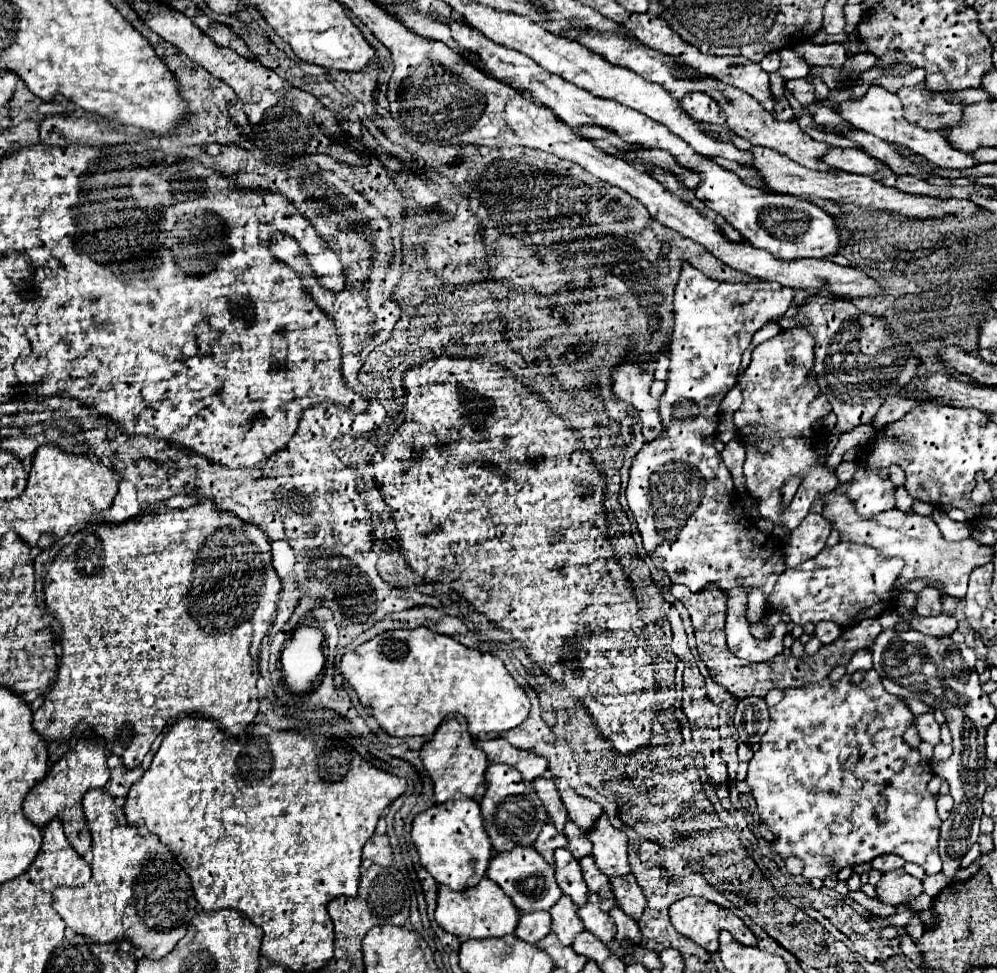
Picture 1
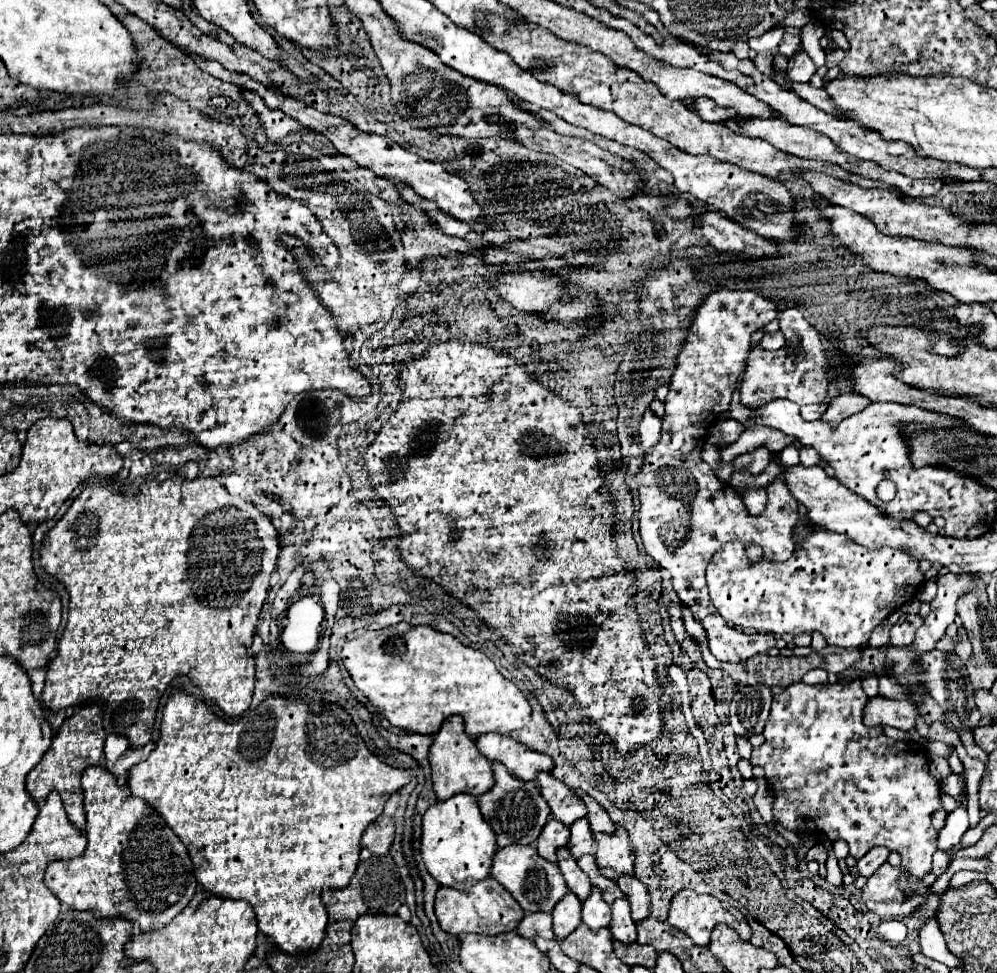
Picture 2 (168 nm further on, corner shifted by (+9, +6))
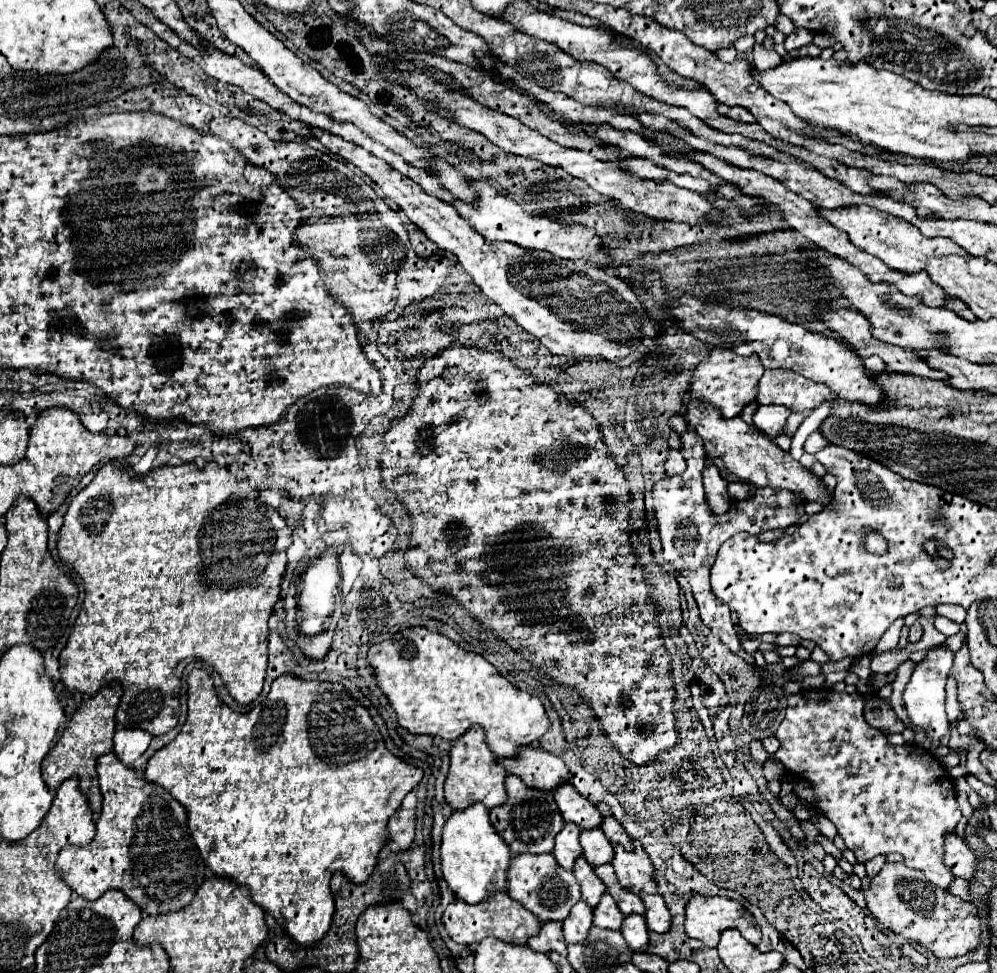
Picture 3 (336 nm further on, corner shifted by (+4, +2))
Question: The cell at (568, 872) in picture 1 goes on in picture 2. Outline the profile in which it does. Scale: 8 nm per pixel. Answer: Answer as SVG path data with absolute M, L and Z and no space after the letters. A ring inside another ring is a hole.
M567 847L557 849L557 865L561 869L561 875L565 877L569 891L575 893L581 901L585 901L591 893L591 883L589 883L589 877L579 869L577 861L567 851Z

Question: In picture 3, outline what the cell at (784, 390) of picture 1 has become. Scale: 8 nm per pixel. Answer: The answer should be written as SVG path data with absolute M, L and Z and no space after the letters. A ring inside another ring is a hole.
M768 369L758 383L758 405L780 403L792 411L812 411L830 399L830 389L788 369Z

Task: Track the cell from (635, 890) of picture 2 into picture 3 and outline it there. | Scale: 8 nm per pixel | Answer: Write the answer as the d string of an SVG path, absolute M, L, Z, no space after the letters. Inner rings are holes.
M642 893L642 899L646 903L646 925L650 931L656 931L656 933L666 933L672 925L672 917L670 917L670 911L664 903L664 899L654 893L654 895L646 895Z

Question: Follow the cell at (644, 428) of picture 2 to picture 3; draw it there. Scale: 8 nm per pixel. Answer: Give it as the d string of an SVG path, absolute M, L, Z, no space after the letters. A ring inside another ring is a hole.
M670 449L668 463L666 463L666 475L678 475L678 473L684 473L684 471L686 471L686 459L682 457L680 451Z

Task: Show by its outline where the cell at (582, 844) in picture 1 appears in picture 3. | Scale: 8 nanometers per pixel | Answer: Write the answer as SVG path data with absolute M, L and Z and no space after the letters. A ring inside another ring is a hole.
M602 829L582 831L580 843L582 843L582 849L584 849L584 857L592 867L612 863L614 845L608 841L608 837L602 833Z

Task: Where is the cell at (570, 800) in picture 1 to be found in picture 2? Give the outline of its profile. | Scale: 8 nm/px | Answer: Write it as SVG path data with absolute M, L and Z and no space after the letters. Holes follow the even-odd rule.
M583 795L581 797L585 807L587 807L587 821L591 825L591 831L603 831L603 833L609 833L609 831L615 831L615 825L613 821L609 819L607 811L595 801L591 799L589 795Z

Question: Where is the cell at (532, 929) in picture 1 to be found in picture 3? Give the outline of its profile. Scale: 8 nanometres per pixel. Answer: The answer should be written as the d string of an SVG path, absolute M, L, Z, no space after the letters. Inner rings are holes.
M558 921L542 923L540 933L528 941L528 947L534 951L540 951L540 953L558 951L560 955L566 957L566 941L562 935L562 923L558 923Z

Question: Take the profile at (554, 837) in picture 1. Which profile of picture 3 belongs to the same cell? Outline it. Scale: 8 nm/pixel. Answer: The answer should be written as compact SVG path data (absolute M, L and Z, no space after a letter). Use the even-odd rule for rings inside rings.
M566 823L562 833L558 833L556 837L556 847L552 851L552 855L556 857L558 865L572 871L574 869L574 861L576 857L582 855L582 845L580 845L580 829L574 823Z

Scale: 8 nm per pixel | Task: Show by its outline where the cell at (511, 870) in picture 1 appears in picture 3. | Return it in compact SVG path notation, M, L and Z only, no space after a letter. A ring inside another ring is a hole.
M522 853L516 855L508 869L508 895L522 903L530 913L534 913L540 921L564 921L574 903L580 901L580 885L572 871L562 869L554 855L532 855Z

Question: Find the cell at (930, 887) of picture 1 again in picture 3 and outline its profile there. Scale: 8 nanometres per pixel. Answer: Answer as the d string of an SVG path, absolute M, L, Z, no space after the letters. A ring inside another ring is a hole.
M952 833L946 839L944 861L946 861L946 865L950 867L950 871L956 877L962 877L966 881L974 879L974 873L976 873L976 855L964 845L964 841L956 833Z

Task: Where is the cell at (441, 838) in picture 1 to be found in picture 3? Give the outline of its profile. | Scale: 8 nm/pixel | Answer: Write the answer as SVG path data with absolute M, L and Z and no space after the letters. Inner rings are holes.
M482 803L456 811L444 825L442 835L442 873L448 887L466 903L482 903L494 893L506 891L506 869L510 867L512 853L506 841L496 833L490 823L488 809Z

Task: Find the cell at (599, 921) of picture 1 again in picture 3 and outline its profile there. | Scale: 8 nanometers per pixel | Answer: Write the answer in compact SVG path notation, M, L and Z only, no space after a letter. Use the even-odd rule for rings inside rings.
M604 893L598 907L594 909L594 925L600 929L610 929L610 931L620 931L624 915L620 913L616 901L610 897L610 893Z

